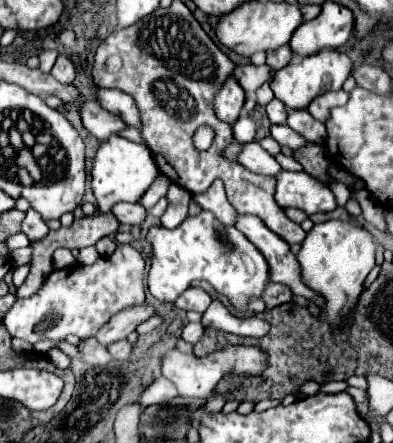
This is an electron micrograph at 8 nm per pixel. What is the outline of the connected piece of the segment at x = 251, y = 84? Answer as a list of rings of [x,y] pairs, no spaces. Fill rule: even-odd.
[[[245,64],[245,66],[235,66],[233,78],[241,84],[241,88],[247,94],[253,94],[263,82],[267,82],[271,76],[271,68],[265,66],[255,66],[255,64]]]

